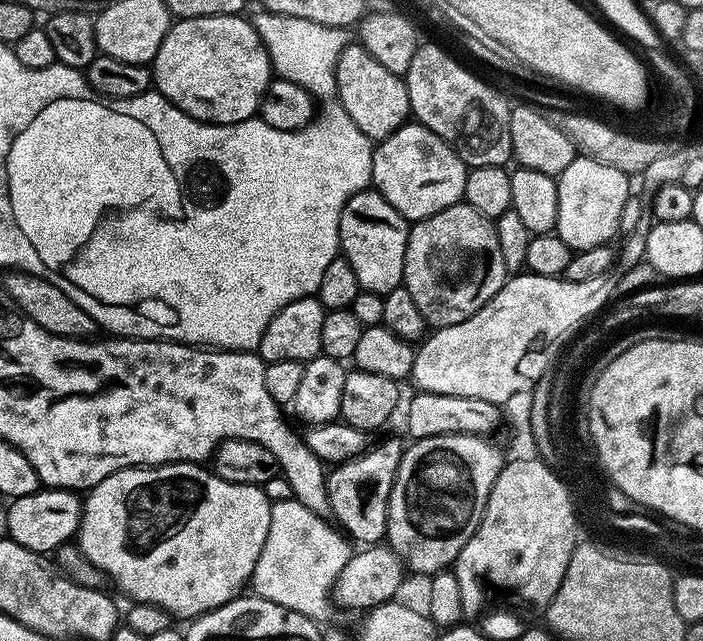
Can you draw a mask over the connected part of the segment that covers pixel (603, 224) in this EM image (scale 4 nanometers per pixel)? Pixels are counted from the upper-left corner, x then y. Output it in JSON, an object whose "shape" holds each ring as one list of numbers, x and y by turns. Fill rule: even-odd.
{"shape":[[577,155,570,166,560,172,556,182,555,235,560,236,573,253,607,245,611,236,620,232,622,206,630,195,628,181,630,176,626,172]]}

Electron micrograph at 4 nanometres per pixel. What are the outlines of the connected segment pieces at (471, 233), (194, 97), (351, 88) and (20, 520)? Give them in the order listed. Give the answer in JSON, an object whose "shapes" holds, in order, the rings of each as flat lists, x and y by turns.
{"shapes":[[[466,202,450,206,425,220,417,220,409,227,402,287,408,291,410,298,414,298,414,306,418,306,422,318,433,329,466,322,470,314,486,306,486,302,490,302,490,298,498,294,505,279,504,259,498,246,493,221,478,210,474,210]],[[243,15,176,20,166,38,162,38,162,46,158,46,150,71,155,91,178,106,178,110,205,124,240,124,253,119,260,111,270,79,268,53,262,50,262,41,254,34,251,19]],[[359,42,345,43,344,49,338,54,336,98,346,110,346,114,350,114,350,122,354,122,354,126,358,126,358,130,362,130,362,134,366,134,373,142,384,140,410,120,412,110,410,94,406,90,403,79,397,73,386,70,386,66,382,66,382,62,378,62,378,58,374,58,374,54,370,54]],[[41,487,39,492,15,497,11,501,4,524,8,527,7,539,26,546,26,550,41,554,55,553,56,549,69,543,79,531,82,496,79,491,66,488]]]}

